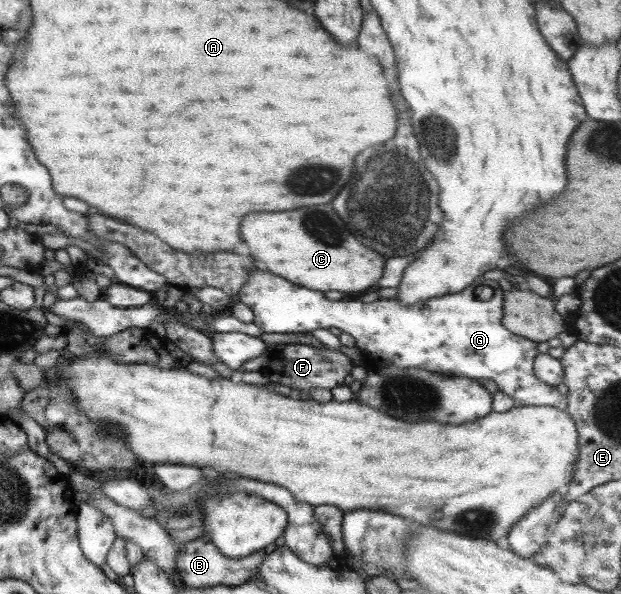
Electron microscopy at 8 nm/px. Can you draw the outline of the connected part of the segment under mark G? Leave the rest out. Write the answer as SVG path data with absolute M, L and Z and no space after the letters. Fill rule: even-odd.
M253 270L247 276L247 282L239 288L238 301L245 304L253 313L252 323L267 334L291 334L291 332L309 333L317 328L337 328L341 333L349 334L355 340L355 347L359 348L364 357L381 360L385 366L397 366L397 368L421 368L431 370L447 376L461 376L471 380L491 380L499 392L513 399L515 407L519 406L553 406L556 409L565 410L567 406L566 395L560 394L556 388L543 384L533 374L534 358L538 355L537 343L527 340L517 334L508 331L502 325L503 291L496 280L483 279L481 275L458 293L443 294L435 298L427 298L425 302L415 302L409 306L403 306L396 297L379 298L375 302L363 304L355 300L327 300L319 292L311 292L299 286L289 284L287 280L279 276L269 276L269 272ZM476 286L489 286L493 290L492 296L482 301L475 296L473 290Z

